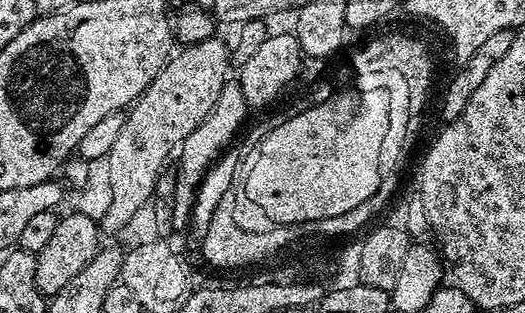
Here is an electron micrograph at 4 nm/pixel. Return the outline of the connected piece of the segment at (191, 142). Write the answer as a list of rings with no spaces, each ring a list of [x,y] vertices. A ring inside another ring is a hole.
[[[231,77],[225,81],[223,89],[220,90],[219,98],[212,106],[211,113],[196,127],[194,133],[189,134],[181,143],[177,151],[179,165],[175,169],[175,204],[172,206],[170,223],[174,230],[184,230],[190,224],[190,216],[200,183],[213,163],[219,159],[222,151],[229,145],[227,143],[234,137],[247,113],[249,113],[249,106],[246,98],[243,97],[240,80]]]

